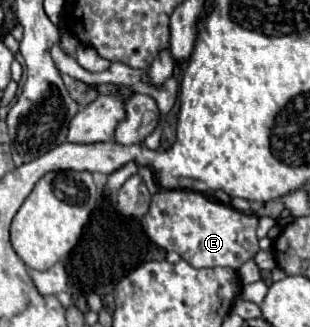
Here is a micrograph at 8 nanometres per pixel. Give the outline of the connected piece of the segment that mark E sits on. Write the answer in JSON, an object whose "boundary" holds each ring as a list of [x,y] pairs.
{"boundary":[[[162,190],[154,194],[146,214],[146,232],[150,240],[166,252],[178,252],[194,268],[228,266],[238,270],[260,252],[256,226],[258,218],[254,214],[244,214],[222,202],[212,202],[192,190]]]}

